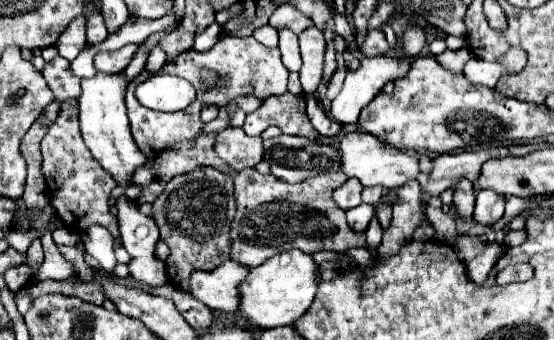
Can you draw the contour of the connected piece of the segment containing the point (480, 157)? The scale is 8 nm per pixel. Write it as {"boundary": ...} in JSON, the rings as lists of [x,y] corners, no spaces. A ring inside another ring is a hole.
{"boundary":[[[511,145],[507,151],[503,147],[485,149],[477,153],[457,153],[457,155],[439,155],[433,159],[433,171],[421,173],[417,177],[421,189],[429,195],[441,195],[445,189],[453,187],[459,179],[469,179],[475,183],[479,177],[481,165],[491,157],[505,157],[505,155],[525,155],[525,145]]]}

